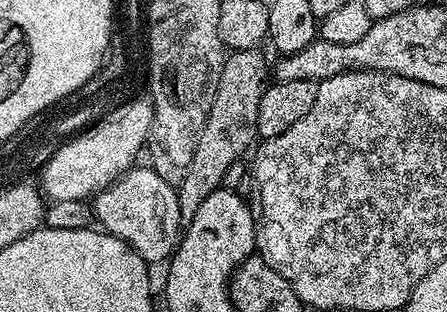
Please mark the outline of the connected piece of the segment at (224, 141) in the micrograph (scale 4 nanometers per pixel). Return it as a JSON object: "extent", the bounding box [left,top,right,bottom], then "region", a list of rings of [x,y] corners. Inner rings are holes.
{"extent":[176,48,270,219],"region":[[[259,48],[237,49],[224,58],[220,86],[216,89],[214,103],[202,127],[202,135],[198,135],[198,147],[190,158],[190,167],[186,167],[182,183],[176,189],[181,218],[191,219],[194,216],[198,207],[202,207],[202,202],[215,189],[221,188],[223,176],[230,165],[241,160],[245,156],[243,153],[248,148],[251,150],[257,140],[258,103],[262,103],[262,95],[269,80],[267,77],[270,77],[270,61],[268,65],[267,59],[260,52]]]}

